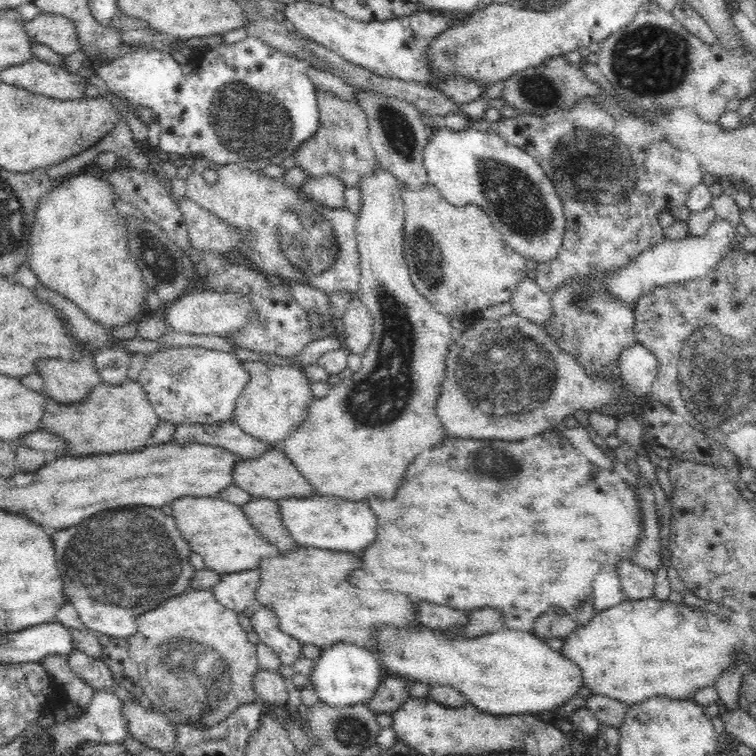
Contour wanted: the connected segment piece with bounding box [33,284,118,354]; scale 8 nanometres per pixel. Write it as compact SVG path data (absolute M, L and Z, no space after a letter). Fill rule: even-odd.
M40 284L35 286L33 293L38 298L52 302L54 307L61 309L61 314L64 314L66 321L68 321L68 329L72 331L76 339L90 345L92 354L104 350L104 348L116 346L118 339L112 337L110 328L90 320L88 315L71 300Z

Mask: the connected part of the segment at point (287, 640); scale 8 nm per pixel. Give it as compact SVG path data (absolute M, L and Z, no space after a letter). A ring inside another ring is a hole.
M262 604L257 609L258 612L251 615L251 630L258 634L259 642L266 644L278 655L282 666L294 664L302 656L301 648L304 643L281 629L281 620L273 608Z

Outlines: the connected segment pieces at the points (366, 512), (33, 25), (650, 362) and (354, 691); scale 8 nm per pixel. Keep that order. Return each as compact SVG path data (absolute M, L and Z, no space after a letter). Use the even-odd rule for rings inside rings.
M314 495L306 498L289 498L278 501L285 526L298 546L330 550L335 553L357 553L370 546L376 538L376 516L364 502Z
M40 14L27 22L31 42L47 46L56 54L69 55L82 50L78 26L69 16Z
M634 343L622 350L619 356L622 378L634 393L641 395L650 391L658 374L656 355L641 343Z
M350 643L321 647L320 655L314 659L314 668L309 674L319 700L336 707L366 704L373 698L383 679L384 671L377 655Z

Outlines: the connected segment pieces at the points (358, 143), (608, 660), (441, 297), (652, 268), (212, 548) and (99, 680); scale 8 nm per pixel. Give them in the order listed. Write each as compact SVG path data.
M316 90L318 110L320 110L320 125L318 132L313 137L302 143L296 152L294 167L301 168L308 176L318 178L326 174L336 176L346 187L358 186L362 178L372 176L378 168L377 158L368 137L367 114L361 109L360 104L344 101L344 99L330 92Z
M652 598L642 599L642 600L627 600L626 602L621 602L616 604L617 606L608 608L607 610L602 610L602 612L595 612L592 620L586 624L586 626L577 627L573 633L570 633L568 637L563 638L563 648L560 647L560 653L564 654L566 658L572 659L581 667L581 673L585 677L585 687L592 692L593 695L606 696L608 698L613 698L618 700L618 702L623 702L627 705L635 705L639 702L648 700L652 697L662 697L665 695L668 698L690 698L692 692L704 688L704 686L714 686L716 684L716 678L722 675L722 672L728 669L734 670L740 660L732 658L732 650L734 646L742 648L744 646L744 630L738 628L744 626L737 619L733 618L733 622L728 622L728 620L720 620L718 614L700 614L696 608L688 608L688 606L680 606L680 604L668 604L668 599L666 602L658 602L658 600L652 600Z
M434 184L421 189L401 189L405 208L404 255L409 267L409 277L417 291L447 317L467 317L476 310L483 310L507 302L512 293L527 278L526 257L515 252L498 232L490 217L478 205L462 208L452 206Z
M716 219L703 237L690 235L676 240L660 239L656 246L640 253L628 266L624 266L618 274L608 279L606 291L618 297L618 301L634 306L644 293L649 293L654 287L702 279L724 254L730 252L736 234L732 223L724 219Z
M182 497L169 506L172 507L171 516L176 520L177 529L190 544L190 549L203 558L205 569L221 575L252 570L265 558L281 553L253 526L246 512L233 503L217 497Z
M77 648L68 654L66 659L76 676L88 683L95 691L112 692L112 689L117 687L112 671L101 659L88 656Z

